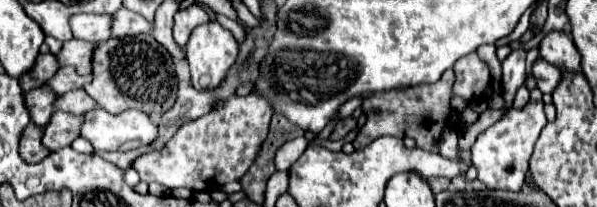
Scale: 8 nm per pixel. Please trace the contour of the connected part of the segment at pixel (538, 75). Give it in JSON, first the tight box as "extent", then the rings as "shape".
{"extent":[533,59,563,93],"shape":[[[537,59],[533,65],[533,77],[537,79],[537,87],[543,93],[553,93],[557,89],[557,83],[563,79],[561,69],[553,67],[551,63],[547,63],[545,59]]]}

